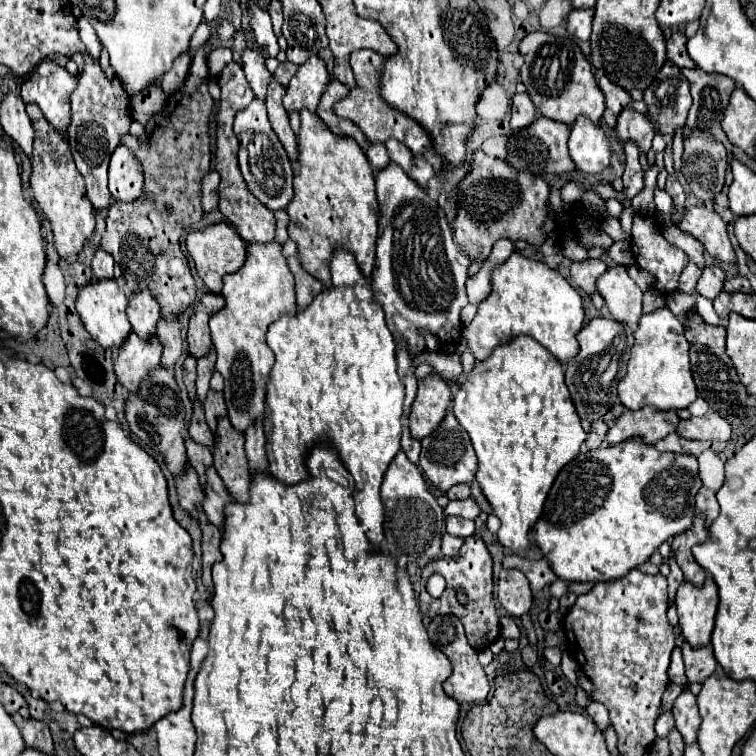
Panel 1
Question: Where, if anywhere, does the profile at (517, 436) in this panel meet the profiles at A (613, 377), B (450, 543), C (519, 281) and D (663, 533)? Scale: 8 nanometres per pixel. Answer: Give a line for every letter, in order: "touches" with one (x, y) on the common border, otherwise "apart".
A: touches (570, 395)
B: apart
C: touches (532, 338)
D: touches (546, 495)

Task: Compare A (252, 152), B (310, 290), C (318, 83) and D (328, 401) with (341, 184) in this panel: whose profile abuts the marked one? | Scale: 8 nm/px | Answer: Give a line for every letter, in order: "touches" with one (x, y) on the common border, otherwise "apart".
A: touches (292, 187)
B: touches (309, 272)
C: touches (307, 109)
D: touches (354, 258)

